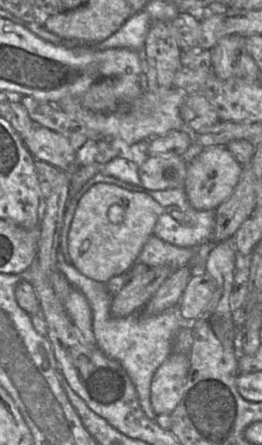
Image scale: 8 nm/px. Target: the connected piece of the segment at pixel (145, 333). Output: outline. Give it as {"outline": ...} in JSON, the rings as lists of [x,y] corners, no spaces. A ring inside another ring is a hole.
{"outline":[[[73,196],[67,204],[65,210],[63,228],[59,244],[59,258],[56,258],[56,269],[67,279],[70,286],[80,291],[87,298],[91,310],[93,330],[96,345],[109,358],[117,360],[126,370],[131,378],[137,394],[140,405],[145,414],[150,419],[156,419],[150,401],[151,383],[156,370],[166,360],[172,351],[172,342],[183,325],[190,325],[192,322],[186,322],[179,312],[178,306],[174,306],[158,315],[140,314],[139,311],[125,317],[114,317],[111,314],[110,307],[112,294],[109,292],[106,283],[95,281],[80,273],[71,263],[68,254],[68,233],[74,217],[76,206],[82,196]]]}

